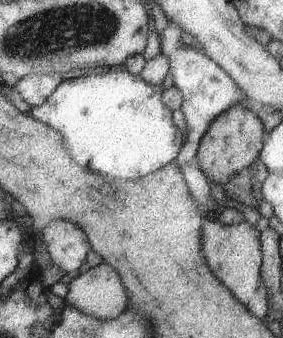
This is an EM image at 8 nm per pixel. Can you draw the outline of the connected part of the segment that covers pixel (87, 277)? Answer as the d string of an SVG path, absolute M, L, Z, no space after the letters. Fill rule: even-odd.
M102 262L96 268L84 268L76 274L70 282L66 302L100 320L116 320L128 310L128 298L122 274L108 262Z

